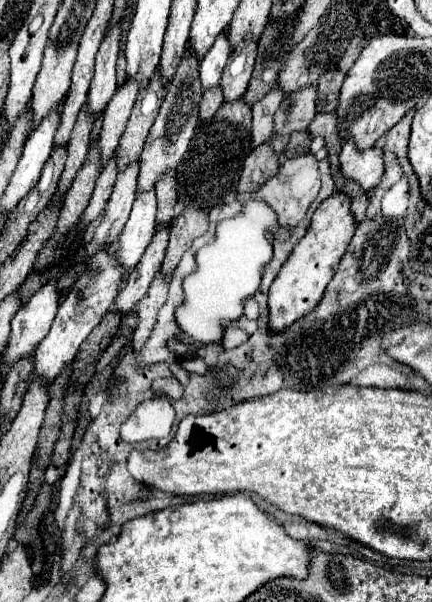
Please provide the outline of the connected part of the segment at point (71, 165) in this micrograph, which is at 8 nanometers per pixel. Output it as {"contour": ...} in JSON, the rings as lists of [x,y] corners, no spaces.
{"contour":[[[84,103],[82,111],[78,113],[78,119],[76,119],[76,125],[72,129],[72,137],[68,141],[68,161],[66,161],[66,169],[62,173],[62,179],[60,179],[60,187],[56,191],[56,197],[60,199],[72,185],[74,181],[74,175],[76,171],[80,169],[84,157],[86,157],[86,151],[88,151],[88,145],[90,145],[90,133],[92,133],[92,127],[94,127],[94,121],[88,121],[88,117],[84,117],[84,109],[88,107],[88,103]]]}

